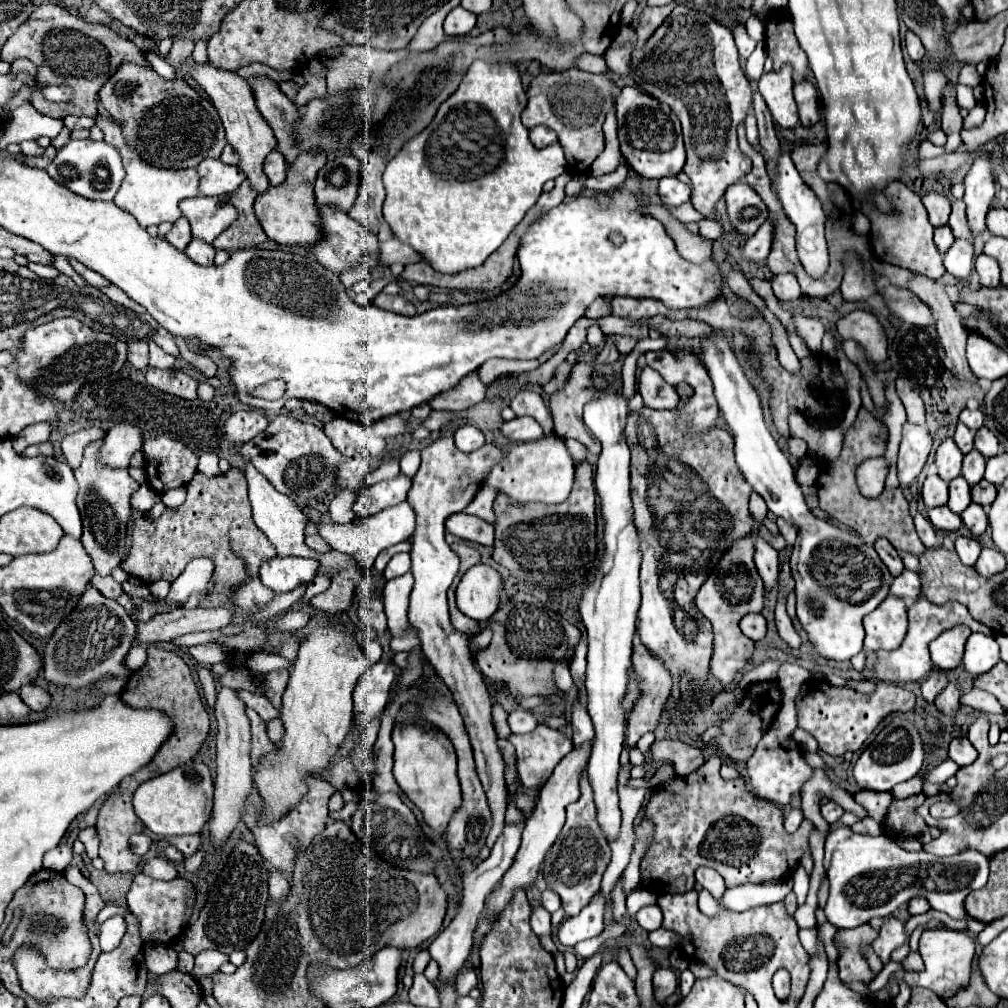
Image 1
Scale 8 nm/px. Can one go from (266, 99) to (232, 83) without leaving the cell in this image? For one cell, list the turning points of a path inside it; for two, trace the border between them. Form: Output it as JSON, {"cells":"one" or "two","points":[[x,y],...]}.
{"cells":"two","points":[[247,79],[261,116],[263,116],[271,130],[273,130],[273,134],[278,142],[277,149]]}

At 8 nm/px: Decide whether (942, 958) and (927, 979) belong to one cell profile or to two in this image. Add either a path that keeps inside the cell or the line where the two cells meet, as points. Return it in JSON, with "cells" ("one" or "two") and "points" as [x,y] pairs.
{"cells":"one","points":[[935,969]]}

